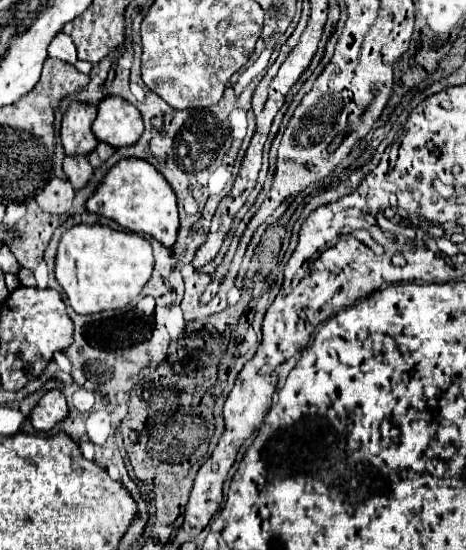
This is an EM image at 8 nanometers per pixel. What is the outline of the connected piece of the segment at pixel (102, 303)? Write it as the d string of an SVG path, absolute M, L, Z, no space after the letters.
M76 225L64 231L56 255L56 281L78 315L126 307L148 283L154 269L150 243L138 233L116 231L104 225Z

